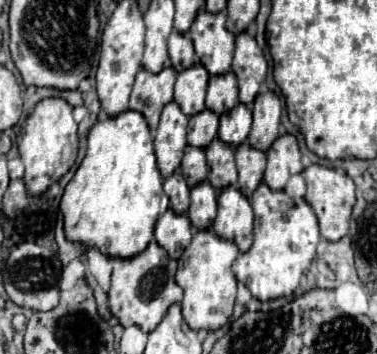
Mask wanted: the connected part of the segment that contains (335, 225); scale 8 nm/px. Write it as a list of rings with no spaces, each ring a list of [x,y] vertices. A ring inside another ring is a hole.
[[[311,164],[309,168],[305,168],[303,178],[307,182],[305,200],[309,202],[309,206],[317,214],[321,236],[331,240],[331,242],[343,238],[347,234],[347,230],[349,230],[351,208],[355,204],[355,184],[353,184],[353,180],[343,170],[327,168],[327,166],[321,166],[321,164]]]

